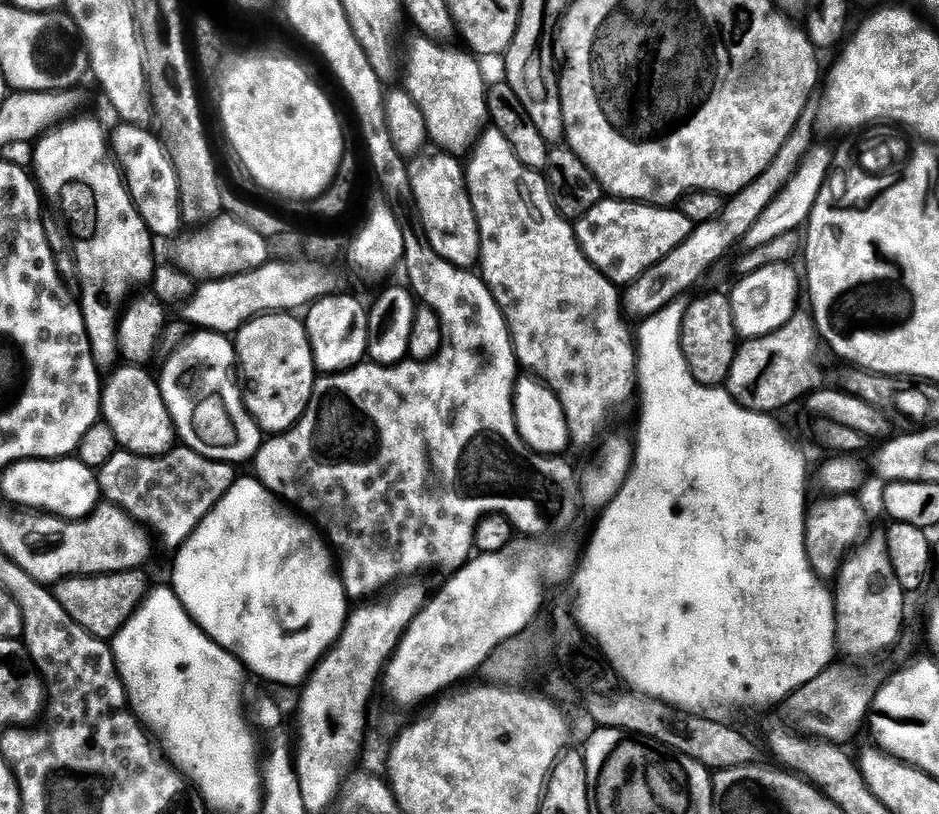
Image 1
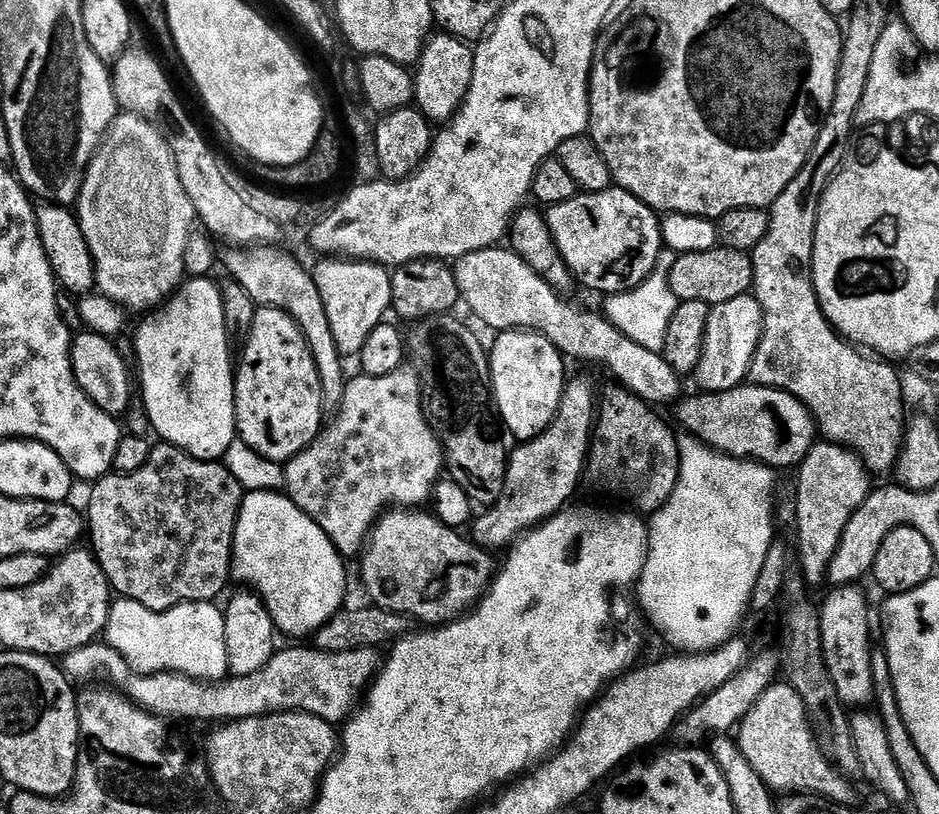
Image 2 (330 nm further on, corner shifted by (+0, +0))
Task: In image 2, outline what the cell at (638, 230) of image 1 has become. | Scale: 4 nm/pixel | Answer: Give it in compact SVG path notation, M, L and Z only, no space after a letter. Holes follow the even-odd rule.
M613 186L604 192L578 194L570 202L551 205L546 219L560 257L572 271L575 283L585 284L592 292L604 292L605 297L628 292L648 281L662 251L661 217L624 188Z

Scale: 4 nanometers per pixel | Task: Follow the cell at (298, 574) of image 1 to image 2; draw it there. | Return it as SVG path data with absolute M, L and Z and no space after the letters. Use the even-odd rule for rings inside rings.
M262 491L251 492L245 495L244 501L240 504L240 513L236 519L236 533L232 536L232 567L234 569L235 579L240 579L241 585L247 586L251 591L259 596L266 610L270 614L270 618L276 623L277 633L288 636L308 636L311 637L318 629L320 629L327 620L336 615L345 607L344 591L348 588L348 572L344 569L346 564L345 557L334 546L334 542L330 542L330 538L322 530L322 526L318 526L318 522L314 522L296 503L283 491Z

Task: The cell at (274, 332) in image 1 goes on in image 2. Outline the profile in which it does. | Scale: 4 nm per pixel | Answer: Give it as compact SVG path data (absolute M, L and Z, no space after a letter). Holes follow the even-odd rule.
M257 307L253 328L243 341L244 353L239 353L236 377L236 431L246 446L268 460L287 462L316 441L326 420L322 408L322 382L315 360L302 329L280 309Z

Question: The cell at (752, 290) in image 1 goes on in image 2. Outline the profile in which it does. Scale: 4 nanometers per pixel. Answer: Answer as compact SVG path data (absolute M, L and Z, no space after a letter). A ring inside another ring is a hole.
M752 294L711 305L711 310L706 322L706 342L694 380L701 384L704 392L728 392L731 388L739 388L749 379L752 359L756 347L760 345L760 336L764 333L764 315L762 306Z

